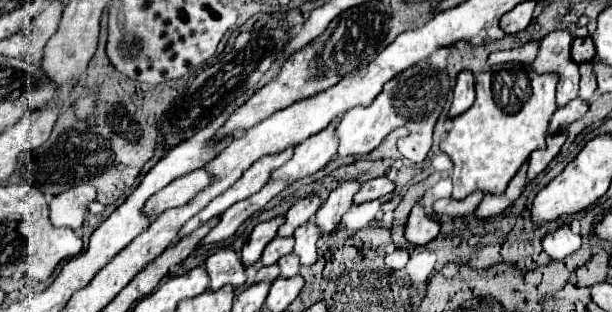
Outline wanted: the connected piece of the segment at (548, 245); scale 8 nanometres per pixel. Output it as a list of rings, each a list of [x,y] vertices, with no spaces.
[[[561,225],[557,231],[551,231],[543,237],[543,249],[551,259],[563,259],[575,253],[581,245],[581,235],[573,233],[569,225]]]

